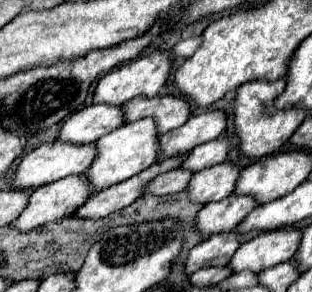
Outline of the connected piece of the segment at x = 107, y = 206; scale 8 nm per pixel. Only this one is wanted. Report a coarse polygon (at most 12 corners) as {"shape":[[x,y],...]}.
{"shape":[[189,153],[89,197],[75,215],[101,219],[131,205],[157,175],[181,167]]}

